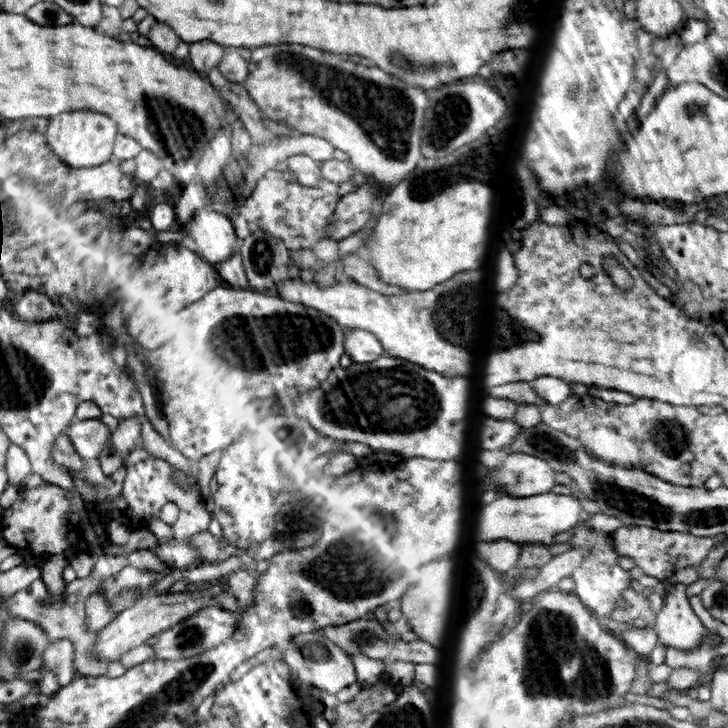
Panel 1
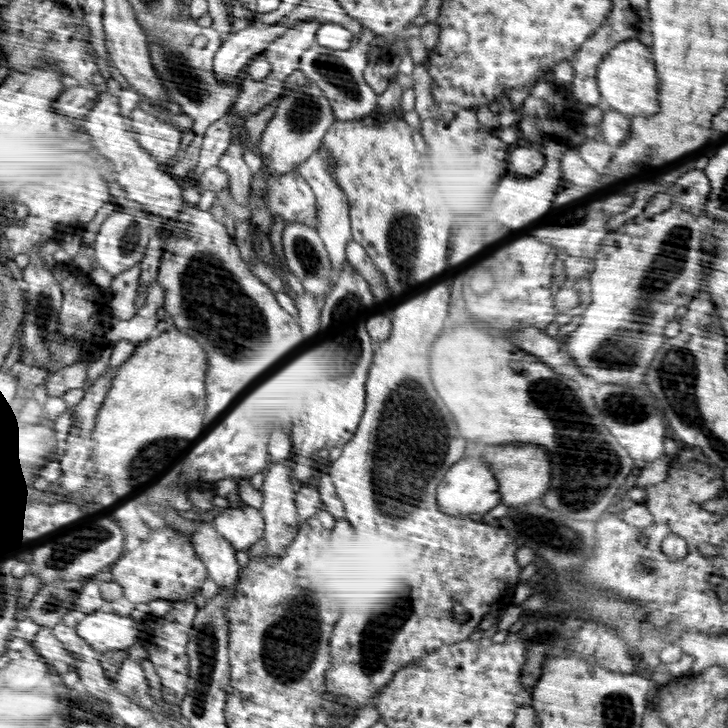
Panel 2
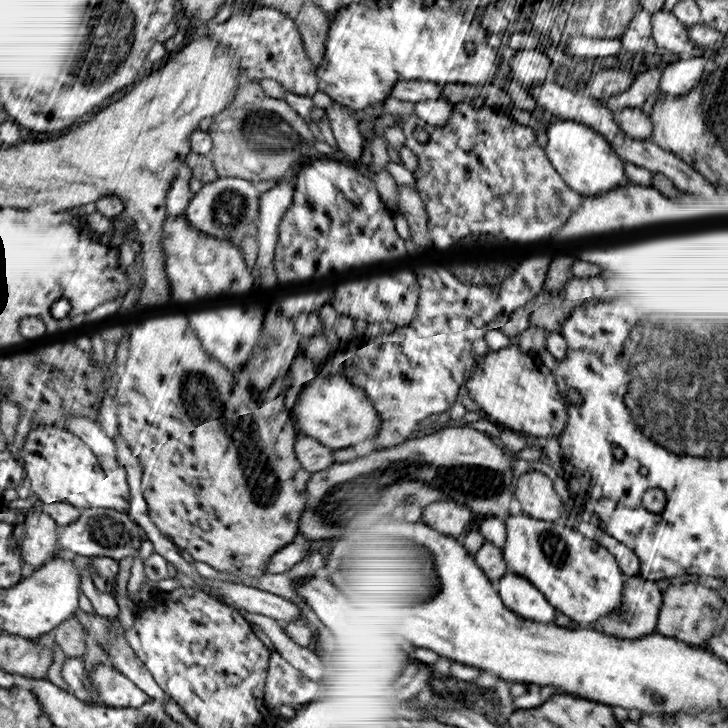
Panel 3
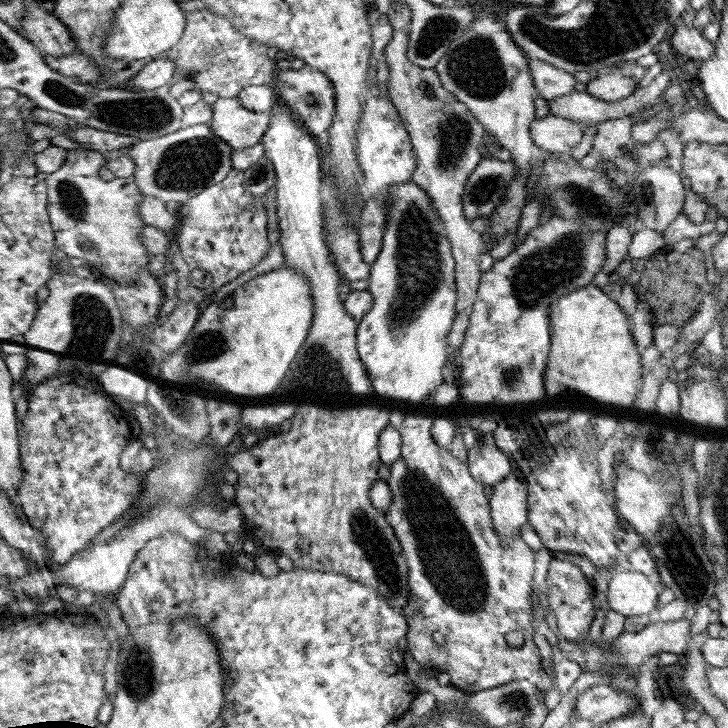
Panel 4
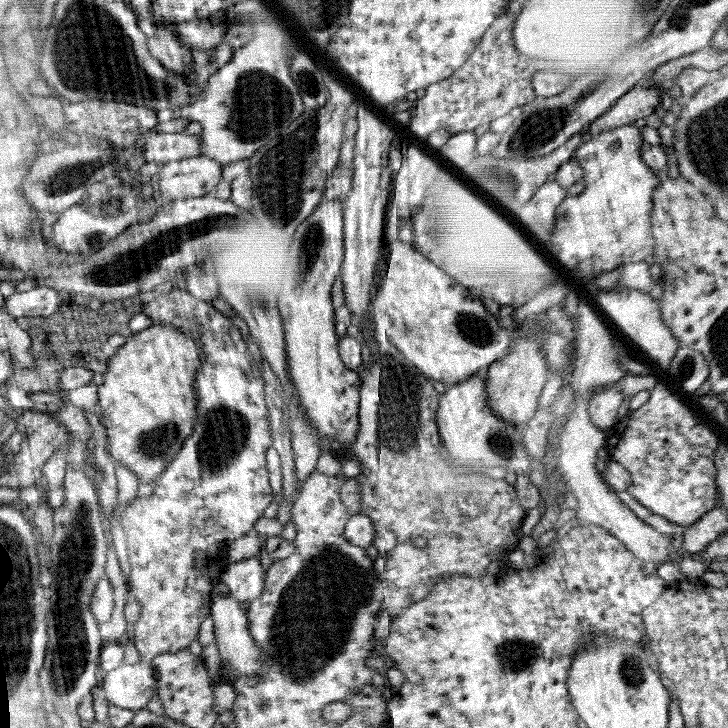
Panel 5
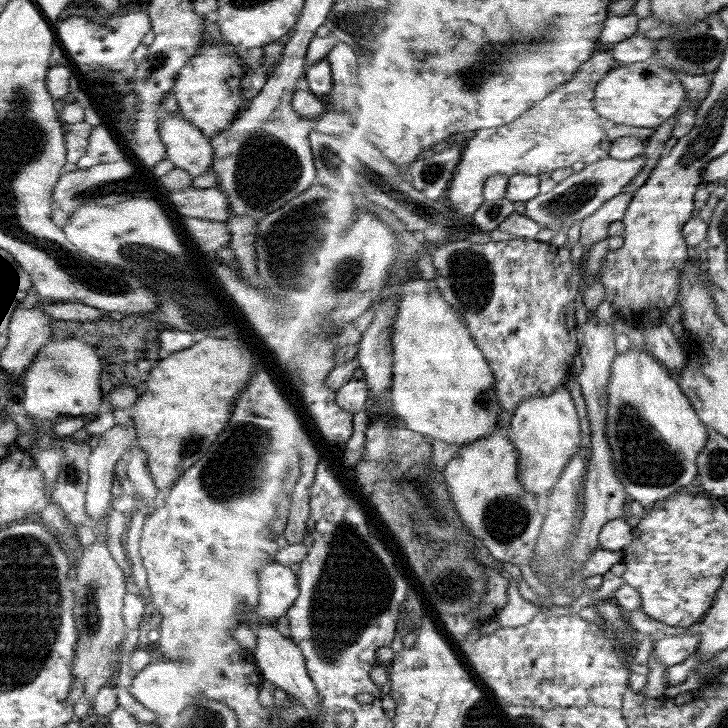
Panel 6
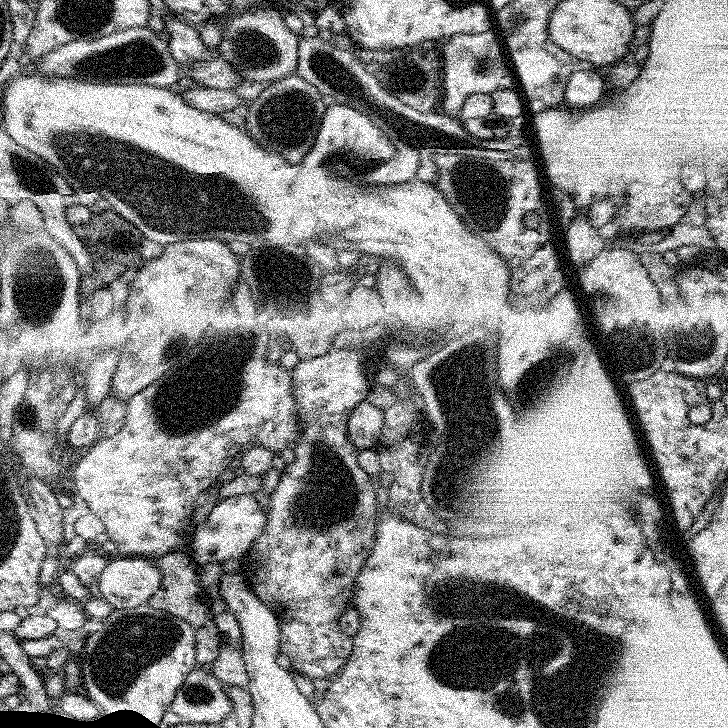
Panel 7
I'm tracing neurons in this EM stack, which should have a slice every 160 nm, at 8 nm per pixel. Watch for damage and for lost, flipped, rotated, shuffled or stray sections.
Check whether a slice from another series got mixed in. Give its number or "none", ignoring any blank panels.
3

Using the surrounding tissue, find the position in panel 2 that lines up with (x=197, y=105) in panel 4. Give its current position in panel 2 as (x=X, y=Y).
(x=581, y=173)

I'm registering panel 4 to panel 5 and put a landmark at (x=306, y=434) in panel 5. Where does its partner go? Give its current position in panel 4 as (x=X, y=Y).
(x=424, y=373)

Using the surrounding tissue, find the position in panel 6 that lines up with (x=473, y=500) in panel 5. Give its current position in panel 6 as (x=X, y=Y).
(x=460, y=577)

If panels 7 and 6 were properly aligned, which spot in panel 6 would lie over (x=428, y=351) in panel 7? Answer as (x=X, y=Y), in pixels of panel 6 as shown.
(x=393, y=457)

